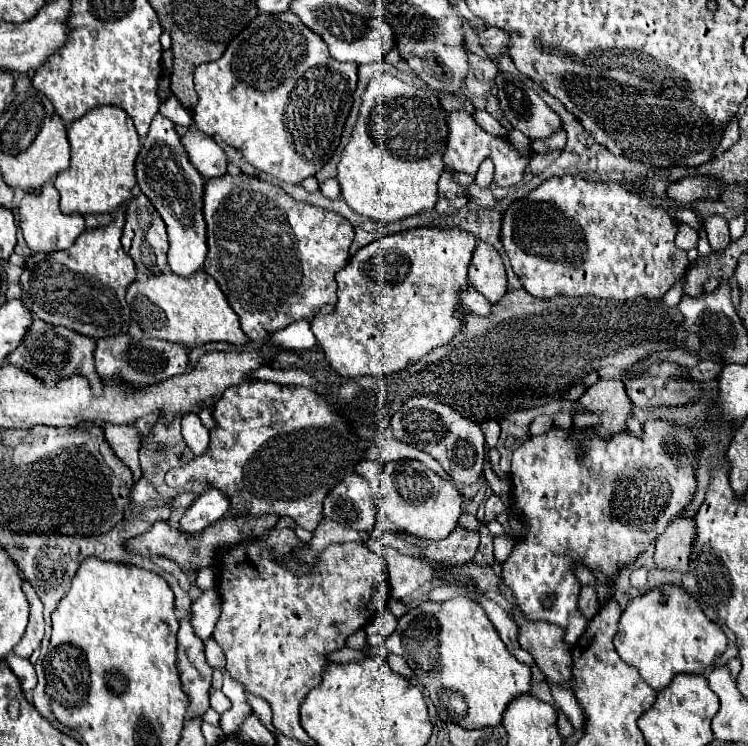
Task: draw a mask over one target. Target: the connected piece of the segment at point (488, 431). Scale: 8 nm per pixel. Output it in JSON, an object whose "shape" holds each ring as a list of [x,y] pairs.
{"shape":[[[485,420],[485,422],[481,422],[481,430],[483,430],[483,434],[485,434],[487,446],[493,448],[493,446],[497,444],[497,440],[499,440],[499,422],[495,422],[495,420]]]}

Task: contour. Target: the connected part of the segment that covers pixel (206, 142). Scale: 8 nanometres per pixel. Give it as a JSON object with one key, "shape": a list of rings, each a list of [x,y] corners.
{"shape":[[[189,124],[189,132],[181,136],[181,142],[195,170],[199,170],[203,178],[219,178],[225,174],[227,168],[225,152],[215,144],[211,136],[203,134],[201,130],[197,130],[197,126]]]}

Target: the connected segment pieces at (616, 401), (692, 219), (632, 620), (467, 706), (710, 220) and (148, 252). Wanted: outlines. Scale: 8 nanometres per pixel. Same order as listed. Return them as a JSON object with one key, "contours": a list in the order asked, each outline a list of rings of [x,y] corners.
{"contours":[[[[597,380],[591,388],[585,390],[585,394],[577,400],[577,404],[583,410],[593,412],[601,418],[601,424],[589,426],[587,432],[609,438],[613,434],[621,434],[627,430],[625,420],[631,416],[633,404],[627,398],[623,382],[619,382],[619,380]]],[[[677,208],[677,220],[689,224],[689,226],[695,228],[696,231],[699,230],[700,225],[697,216],[695,216],[689,208]]],[[[661,586],[627,604],[619,620],[615,648],[621,660],[637,668],[641,678],[659,692],[677,674],[699,674],[703,666],[711,670],[715,660],[727,650],[727,636],[681,586]]],[[[457,596],[445,602],[421,602],[417,608],[399,618],[397,630],[385,640],[385,648],[405,658],[405,662],[415,672],[415,680],[429,692],[431,702],[445,722],[455,722],[469,730],[499,726],[507,706],[517,696],[531,694],[531,668],[523,666],[523,662],[519,662],[507,650],[487,614],[471,598]]],[[[707,216],[705,218],[705,230],[709,236],[709,244],[713,250],[723,250],[727,246],[727,242],[731,242],[731,234],[729,234],[729,220],[725,216]]],[[[145,194],[135,196],[125,210],[125,226],[123,226],[123,238],[121,244],[125,248],[125,252],[133,258],[135,268],[141,276],[157,276],[163,274],[167,270],[167,250],[169,250],[169,242],[167,242],[167,230],[165,230],[165,222],[159,216],[159,212],[155,210],[155,206],[151,206],[151,200]]]]}

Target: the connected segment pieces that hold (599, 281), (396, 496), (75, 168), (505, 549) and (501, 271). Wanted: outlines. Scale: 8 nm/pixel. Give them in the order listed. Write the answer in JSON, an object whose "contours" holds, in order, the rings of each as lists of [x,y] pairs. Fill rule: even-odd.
{"contours":[[[[579,176],[543,182],[505,212],[501,228],[501,240],[513,272],[531,296],[545,300],[555,296],[597,296],[617,302],[635,298],[661,300],[691,266],[687,252],[675,246],[675,236],[677,224],[663,208],[651,206],[619,182],[591,182]]],[[[395,460],[383,464],[373,482],[373,498],[379,512],[387,516],[399,530],[429,540],[441,540],[457,528],[463,502],[461,494],[451,482],[441,480],[417,460]]],[[[115,106],[89,110],[83,118],[67,126],[71,144],[71,164],[55,178],[55,188],[61,194],[61,210],[65,214],[107,214],[131,200],[131,190],[137,184],[135,160],[141,150],[133,120]]],[[[495,536],[493,544],[495,544],[495,558],[499,562],[505,562],[511,548],[513,548],[513,538],[511,536]]],[[[487,242],[477,244],[473,260],[469,264],[469,282],[479,290],[491,304],[499,302],[507,292],[507,274],[499,252]]]]}

